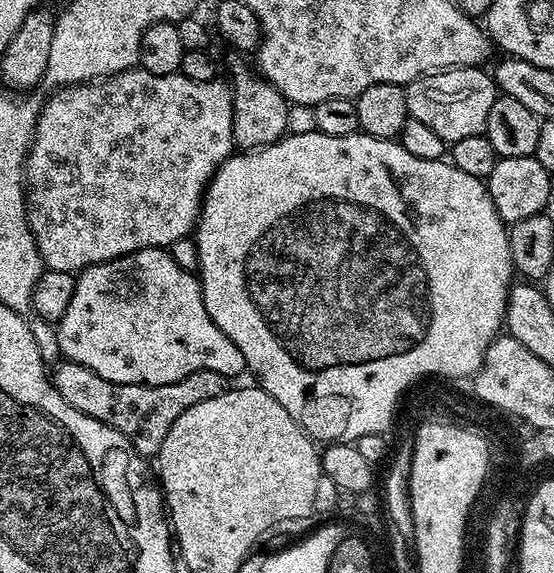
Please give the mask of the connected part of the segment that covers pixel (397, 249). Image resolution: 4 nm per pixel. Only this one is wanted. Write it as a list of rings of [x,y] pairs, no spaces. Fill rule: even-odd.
[[[318,130],[301,135],[288,133],[269,147],[229,155],[204,192],[194,238],[200,262],[200,292],[204,294],[206,313],[210,313],[212,323],[238,345],[245,368],[256,374],[255,382],[290,413],[309,439],[320,445],[355,444],[367,435],[387,432],[398,407],[394,392],[400,391],[408,375],[420,375],[425,369],[431,369],[435,375],[468,375],[479,371],[486,349],[504,327],[508,292],[514,283],[508,227],[498,209],[494,209],[485,180],[462,173],[451,161],[422,161],[422,157],[410,157],[399,141],[363,133],[346,137],[330,137]]]

